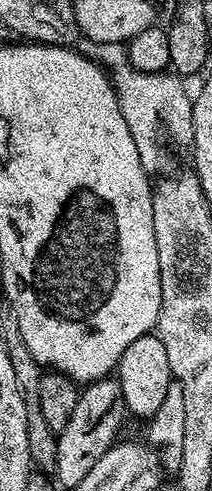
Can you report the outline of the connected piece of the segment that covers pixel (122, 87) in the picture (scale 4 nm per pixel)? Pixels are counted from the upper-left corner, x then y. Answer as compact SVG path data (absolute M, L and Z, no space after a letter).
M104 43L97 46L96 57L114 82L120 115L124 115L124 123L128 123L128 131L132 131L136 151L140 151L140 163L144 163L144 171L151 175L161 174L165 170L162 168L170 161L165 147L162 146L162 132L186 139L193 138L194 135L194 103L191 94L186 94L186 89L182 86L183 78L170 71L145 73L134 68L130 64L130 55L125 44Z

